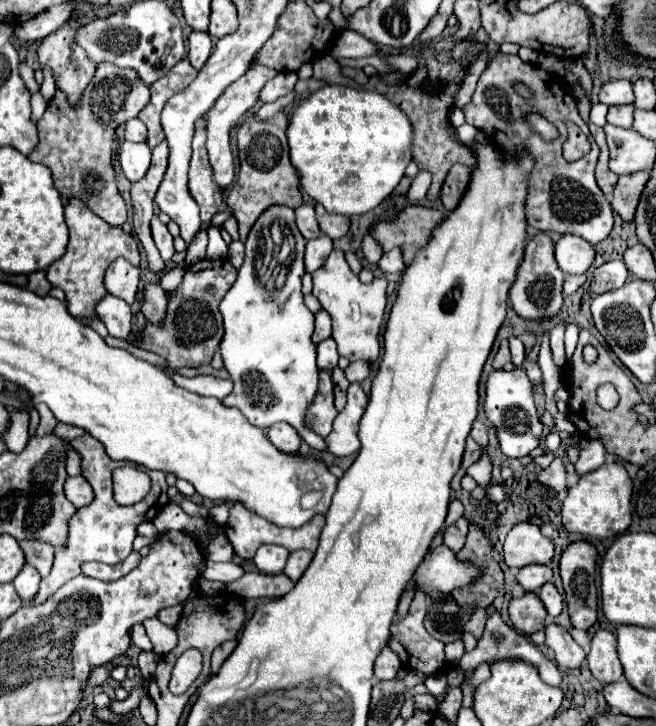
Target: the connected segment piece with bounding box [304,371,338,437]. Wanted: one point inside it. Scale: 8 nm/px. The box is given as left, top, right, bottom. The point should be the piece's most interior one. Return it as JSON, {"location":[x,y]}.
{"location":[321,412]}

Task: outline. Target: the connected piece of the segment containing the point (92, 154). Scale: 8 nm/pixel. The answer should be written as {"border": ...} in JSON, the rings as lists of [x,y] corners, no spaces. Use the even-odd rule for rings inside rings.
{"border":[[[100,63],[84,97],[80,99],[80,109],[72,109],[64,93],[56,91],[50,99],[46,113],[40,119],[40,143],[34,153],[28,155],[30,161],[42,163],[52,171],[54,185],[64,199],[76,197],[84,205],[114,227],[122,227],[128,219],[126,203],[116,189],[116,177],[112,169],[112,147],[114,131],[120,123],[136,117],[142,107],[150,101],[150,89],[136,77],[134,69],[120,69],[118,65]]]}

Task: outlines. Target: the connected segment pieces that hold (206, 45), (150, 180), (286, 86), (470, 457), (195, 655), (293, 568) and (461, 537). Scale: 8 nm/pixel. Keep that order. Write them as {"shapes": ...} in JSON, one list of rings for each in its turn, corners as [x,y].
{"shapes":[[[[192,33],[188,37],[188,61],[194,65],[196,71],[204,67],[204,63],[210,57],[210,51],[212,51],[212,43],[208,33]]],[[[162,141],[160,145],[156,145],[152,149],[152,165],[146,173],[146,177],[138,183],[132,185],[132,225],[134,225],[134,233],[140,239],[144,251],[146,251],[146,259],[148,259],[148,267],[154,273],[162,273],[166,263],[160,257],[152,235],[150,235],[150,219],[154,217],[154,195],[156,189],[166,173],[168,167],[168,143]]],[[[278,73],[272,81],[268,81],[262,91],[260,91],[260,101],[264,103],[272,103],[282,95],[288,95],[290,91],[294,91],[294,85],[298,81],[296,73]]],[[[468,437],[468,439],[466,439],[466,451],[464,451],[464,457],[462,457],[462,465],[460,465],[458,473],[456,473],[456,475],[454,475],[454,479],[452,479],[452,489],[454,489],[454,491],[458,491],[458,489],[460,489],[460,479],[464,477],[466,469],[468,469],[474,461],[478,461],[478,459],[480,459],[480,453],[482,453],[480,445],[478,445],[478,443],[474,443],[474,441],[472,441],[472,437]]],[[[188,649],[178,657],[178,663],[172,673],[172,693],[184,693],[200,673],[202,657],[200,651]]],[[[292,551],[290,557],[288,557],[288,563],[286,563],[284,573],[286,573],[292,581],[298,581],[298,579],[302,577],[302,573],[308,569],[312,557],[314,557],[312,551]]],[[[462,517],[458,519],[454,525],[450,525],[444,533],[444,543],[454,551],[458,553],[462,547],[464,547],[464,541],[466,541],[466,533],[468,533],[468,521]]]]}

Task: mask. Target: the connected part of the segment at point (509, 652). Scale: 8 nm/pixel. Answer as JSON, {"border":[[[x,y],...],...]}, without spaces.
{"border":[[[494,613],[494,615],[486,621],[486,629],[484,629],[482,639],[478,641],[478,647],[476,647],[474,651],[470,651],[470,653],[464,653],[464,657],[460,659],[460,667],[462,667],[466,673],[470,673],[470,671],[474,671],[480,663],[494,663],[494,661],[498,661],[498,659],[522,659],[522,661],[532,663],[532,665],[540,671],[540,677],[542,677],[548,685],[552,685],[552,687],[560,687],[562,677],[564,677],[564,675],[560,673],[560,669],[556,667],[556,663],[552,663],[550,659],[546,659],[544,653],[542,653],[532,641],[528,641],[528,639],[526,639],[524,635],[520,635],[516,629],[508,627],[508,625],[502,621],[500,613]]]}

